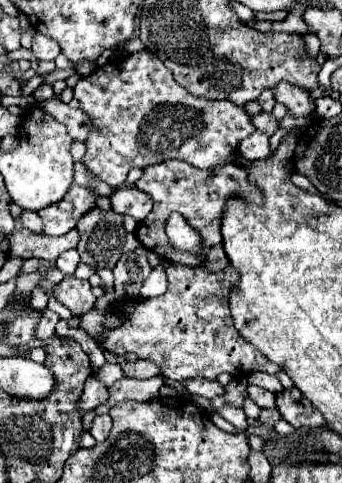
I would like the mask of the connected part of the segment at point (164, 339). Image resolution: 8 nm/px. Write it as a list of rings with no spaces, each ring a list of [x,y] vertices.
[[[170,264],[168,274],[168,292],[158,298],[148,300],[128,300],[124,310],[124,324],[116,330],[104,330],[104,314],[90,310],[82,316],[80,328],[90,336],[106,332],[106,350],[114,354],[134,352],[140,360],[152,360],[162,368],[166,378],[184,382],[190,378],[216,380],[218,374],[228,372],[230,376],[246,378],[252,372],[276,374],[282,370],[270,362],[262,352],[258,352],[250,342],[246,342],[234,328],[228,296],[238,282],[238,274],[232,266],[222,272],[208,272],[204,268],[192,270],[182,264]]]

